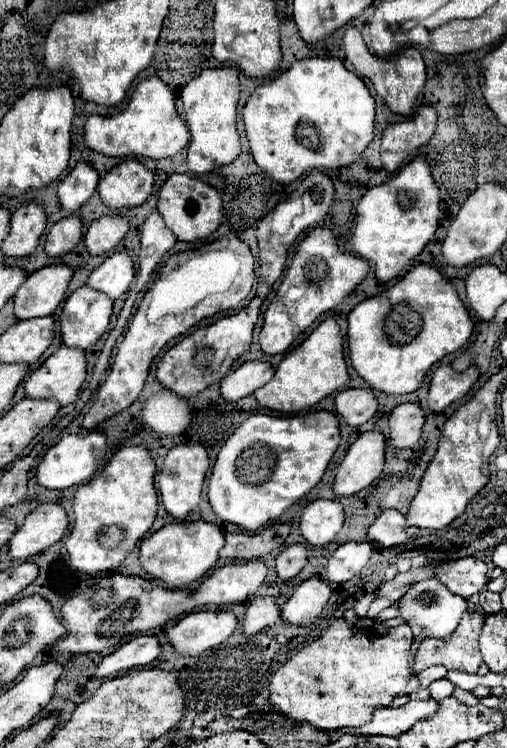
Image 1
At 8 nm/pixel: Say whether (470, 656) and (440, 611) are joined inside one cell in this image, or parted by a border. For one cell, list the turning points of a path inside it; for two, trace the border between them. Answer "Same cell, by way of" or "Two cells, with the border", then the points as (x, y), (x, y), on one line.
Two cells, with the border (414, 653), (418, 650), (419, 642), (424, 637), (444, 638), (452, 635), (460, 624), (460, 619), (468, 610)

